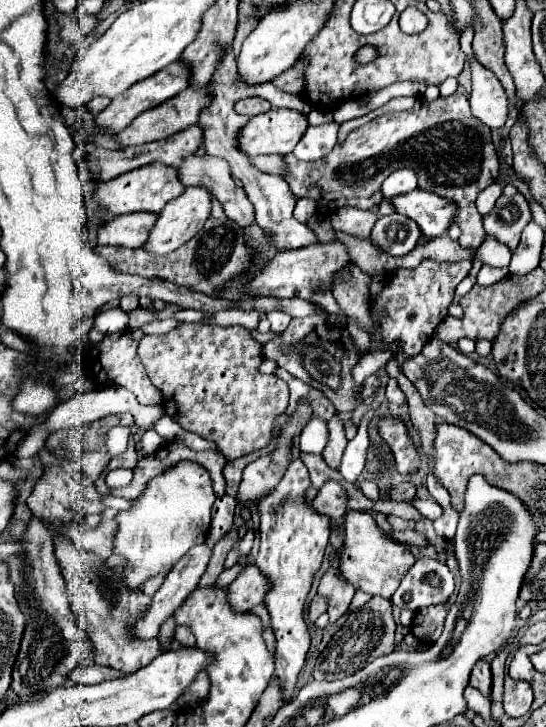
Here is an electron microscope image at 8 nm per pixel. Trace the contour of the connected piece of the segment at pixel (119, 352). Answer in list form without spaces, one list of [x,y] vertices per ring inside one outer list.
[[[120,330],[114,334],[106,334],[102,342],[94,344],[90,350],[90,360],[92,360],[92,370],[96,372],[96,380],[100,384],[114,384],[114,386],[124,386],[128,388],[136,400],[144,406],[156,406],[162,402],[160,390],[150,382],[140,358],[136,356],[138,342],[130,336],[130,330]]]

